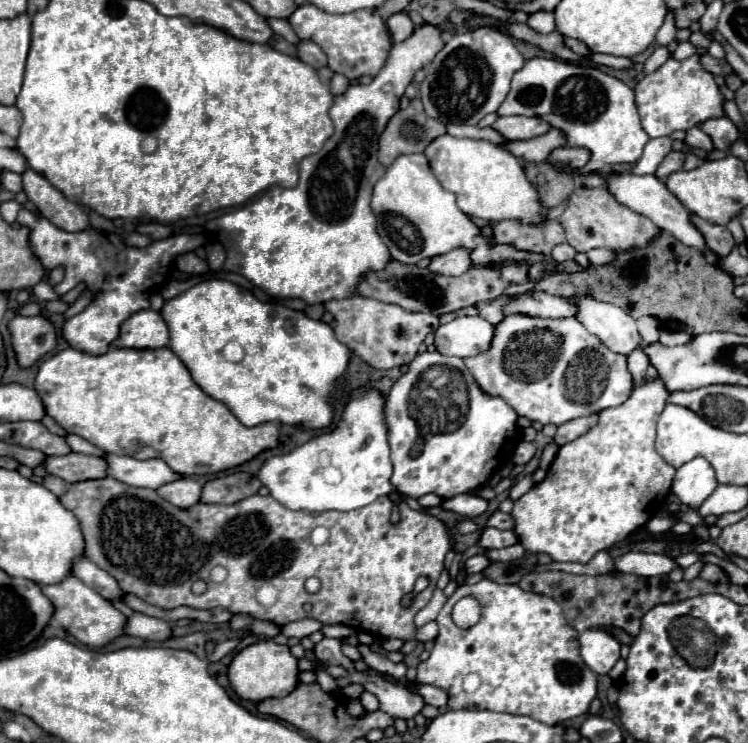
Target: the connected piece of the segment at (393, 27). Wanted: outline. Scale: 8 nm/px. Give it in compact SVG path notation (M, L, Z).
M395 13L387 19L387 27L391 31L391 37L393 37L393 43L401 43L403 39L411 37L413 31L415 31L415 25L413 21L409 19L407 13Z

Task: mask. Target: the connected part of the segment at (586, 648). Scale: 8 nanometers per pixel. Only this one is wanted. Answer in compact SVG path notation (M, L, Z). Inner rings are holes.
M599 629L583 631L579 635L579 643L581 643L581 657L585 665L597 675L607 675L613 669L613 665L619 661L621 645L605 631Z

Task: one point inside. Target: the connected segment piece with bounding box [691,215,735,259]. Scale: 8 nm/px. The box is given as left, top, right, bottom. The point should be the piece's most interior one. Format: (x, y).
(719, 240)

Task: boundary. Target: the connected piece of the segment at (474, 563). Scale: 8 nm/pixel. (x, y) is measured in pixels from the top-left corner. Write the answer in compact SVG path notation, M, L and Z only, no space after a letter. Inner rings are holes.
M473 555L469 557L465 563L463 563L463 569L467 575L473 575L473 573L481 573L491 561L485 557L485 555Z

